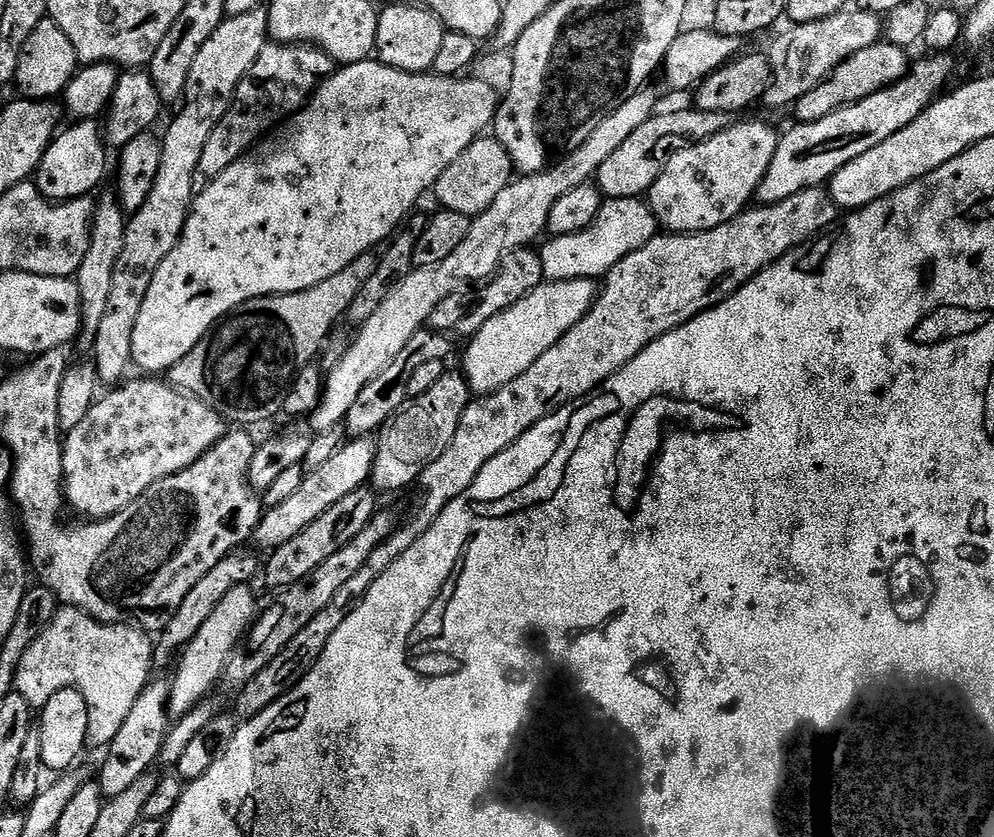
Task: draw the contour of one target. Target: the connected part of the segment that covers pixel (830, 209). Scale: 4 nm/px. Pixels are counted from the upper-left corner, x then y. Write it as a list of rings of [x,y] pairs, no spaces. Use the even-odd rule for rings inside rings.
[[[823,187],[807,188],[777,204],[749,207],[730,222],[714,230],[687,234],[658,234],[650,242],[646,242],[642,250],[634,250],[634,254],[622,258],[622,262],[615,264],[607,276],[603,277],[602,287],[596,300],[590,311],[582,318],[582,322],[574,325],[557,344],[550,346],[550,350],[546,350],[546,354],[542,354],[542,358],[538,358],[538,362],[534,362],[534,366],[530,366],[526,374],[514,378],[514,382],[506,382],[506,386],[502,386],[497,392],[476,396],[468,403],[462,414],[462,422],[458,422],[458,430],[454,430],[454,439],[450,442],[450,446],[446,446],[442,458],[438,458],[438,462],[430,462],[430,466],[426,466],[426,470],[420,476],[418,481],[420,493],[417,494],[416,505],[409,510],[408,517],[405,520],[403,517],[402,523],[392,536],[386,538],[386,542],[382,542],[382,546],[378,546],[378,550],[374,550],[370,558],[366,558],[366,566],[362,566],[362,570],[358,570],[358,574],[354,574],[354,578],[350,578],[350,582],[346,582],[346,586],[342,586],[342,590],[334,594],[330,606],[320,611],[284,647],[282,654],[278,654],[278,658],[274,658],[274,662],[266,666],[266,670],[254,674],[254,678],[250,678],[250,682],[246,682],[246,686],[235,693],[235,715],[244,720],[253,720],[255,716],[262,714],[262,710],[274,706],[278,698],[282,698],[294,686],[298,686],[298,682],[302,682],[302,678],[312,669],[314,662],[322,658],[322,650],[326,650],[326,642],[330,642],[338,626],[342,626],[342,622],[346,622],[346,618],[354,614],[362,598],[366,598],[370,586],[374,586],[374,582],[382,578],[382,574],[386,574],[386,570],[390,570],[390,566],[394,566],[394,562],[398,562],[398,558],[402,558],[402,554],[406,554],[406,550],[410,550],[410,546],[414,546],[414,542],[418,542],[418,538],[422,538],[422,534],[426,534],[430,526],[434,526],[438,514],[442,514],[442,510],[446,510],[446,506],[450,506],[450,502],[454,502],[458,494],[462,494],[472,485],[474,478],[478,478],[482,466],[490,462],[490,458],[502,454],[502,450],[506,450],[514,441],[522,438],[526,430],[530,430],[548,416],[554,415],[559,408],[565,408],[567,404],[591,394],[601,384],[606,383],[615,372],[626,367],[635,356],[642,354],[642,350],[650,346],[650,342],[670,334],[675,328],[681,328],[695,316],[701,316],[708,308],[716,307],[727,296],[735,294],[746,282],[753,280],[762,269],[778,262],[787,252],[801,248],[809,240],[816,239],[821,232],[833,227],[837,220],[838,209],[831,195]]]

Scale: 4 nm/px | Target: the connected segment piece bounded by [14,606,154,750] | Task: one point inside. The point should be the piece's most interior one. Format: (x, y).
(109, 664)

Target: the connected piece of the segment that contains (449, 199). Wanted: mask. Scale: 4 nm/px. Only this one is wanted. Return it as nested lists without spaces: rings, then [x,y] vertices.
[[[485,134],[479,140],[475,140],[446,170],[442,170],[442,178],[438,178],[434,189],[434,196],[440,203],[439,207],[445,212],[454,214],[466,214],[470,217],[478,217],[506,190],[506,186],[514,179],[514,169],[510,154],[506,154],[506,146],[498,142],[491,135]]]

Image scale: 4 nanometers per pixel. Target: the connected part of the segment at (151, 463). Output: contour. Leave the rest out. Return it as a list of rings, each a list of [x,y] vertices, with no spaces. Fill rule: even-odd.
[[[160,378],[132,379],[125,379],[119,386],[105,391],[108,393],[97,399],[86,418],[82,418],[78,426],[67,429],[63,437],[64,498],[67,507],[80,515],[77,517],[95,522],[118,514],[130,506],[130,502],[146,494],[150,486],[162,482],[162,478],[178,474],[186,470],[186,466],[194,466],[194,462],[226,434],[226,421],[196,396],[189,396]]]

